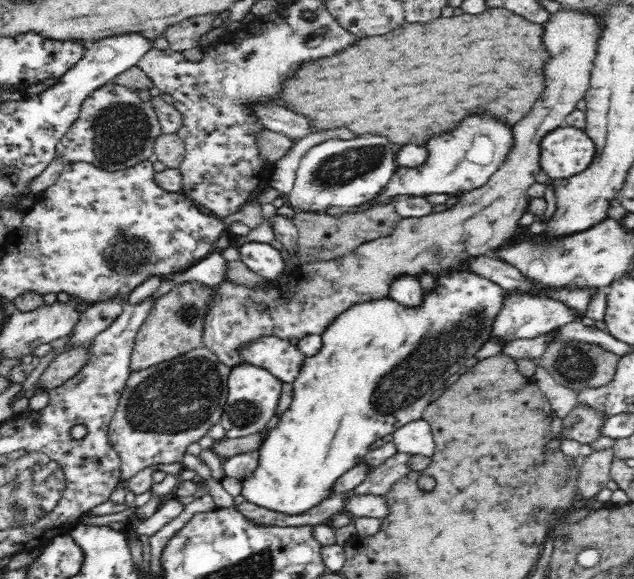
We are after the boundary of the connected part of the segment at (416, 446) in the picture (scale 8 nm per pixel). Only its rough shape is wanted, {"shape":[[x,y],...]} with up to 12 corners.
{"shape":[[422,418],[393,434],[396,454],[431,457],[435,444]]}

